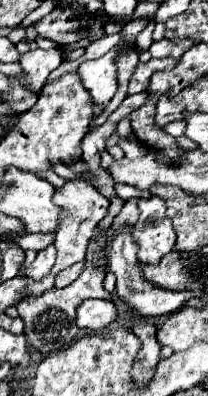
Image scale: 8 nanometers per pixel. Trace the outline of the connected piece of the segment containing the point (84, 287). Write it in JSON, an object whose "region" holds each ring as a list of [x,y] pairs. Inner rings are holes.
{"region":[[[96,228],[90,238],[90,244],[88,244],[88,252],[84,258],[84,270],[78,276],[78,280],[74,280],[64,290],[52,288],[52,290],[44,292],[44,296],[32,298],[32,300],[22,300],[16,306],[20,312],[20,318],[24,322],[24,336],[28,338],[28,344],[32,346],[32,350],[36,350],[42,356],[58,352],[76,340],[76,336],[78,336],[76,310],[84,300],[89,298],[112,300],[112,295],[102,288],[102,282],[106,276],[106,254],[104,254],[104,248],[98,244],[98,236],[100,236],[100,232]]]}

